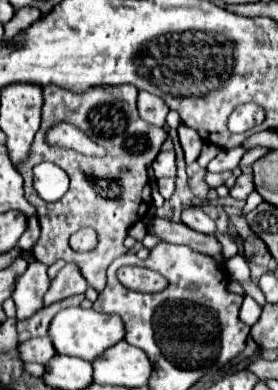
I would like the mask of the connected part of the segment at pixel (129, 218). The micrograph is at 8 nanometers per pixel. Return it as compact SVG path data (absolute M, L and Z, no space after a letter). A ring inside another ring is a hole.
M48 85L44 89L42 125L34 137L30 157L26 159L26 163L22 163L22 169L18 169L24 177L24 195L30 205L36 207L36 217L40 221L40 237L34 245L34 257L44 265L52 265L58 259L64 259L66 263L76 263L88 285L94 287L98 293L102 291L102 287L106 287L108 265L116 257L128 253L128 249L124 247L128 229L136 221L140 221L152 207L146 165L156 159L162 143L168 139L168 133L164 129L154 127L138 117L136 95L138 89L134 85L88 89L82 97L74 97L66 89ZM58 123L76 125L92 141L102 145L106 149L106 155L90 157L72 149L52 151L50 143L46 141L46 133L52 125ZM42 161L52 161L58 167L64 167L64 171L70 175L70 189L60 201L46 203L36 195L32 187L32 167ZM82 227L92 227L98 235L96 249L88 253L76 253L68 245L70 235Z

